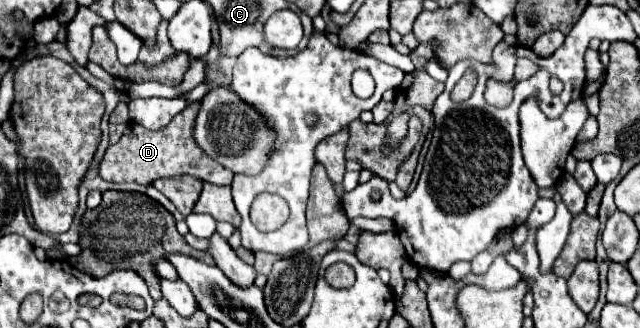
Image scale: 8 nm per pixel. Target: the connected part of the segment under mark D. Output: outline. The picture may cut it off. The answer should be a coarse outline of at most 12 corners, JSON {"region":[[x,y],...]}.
{"region":[[199,102],[159,132],[129,122],[109,146],[107,182],[195,176],[229,186],[233,172],[193,140]]}

